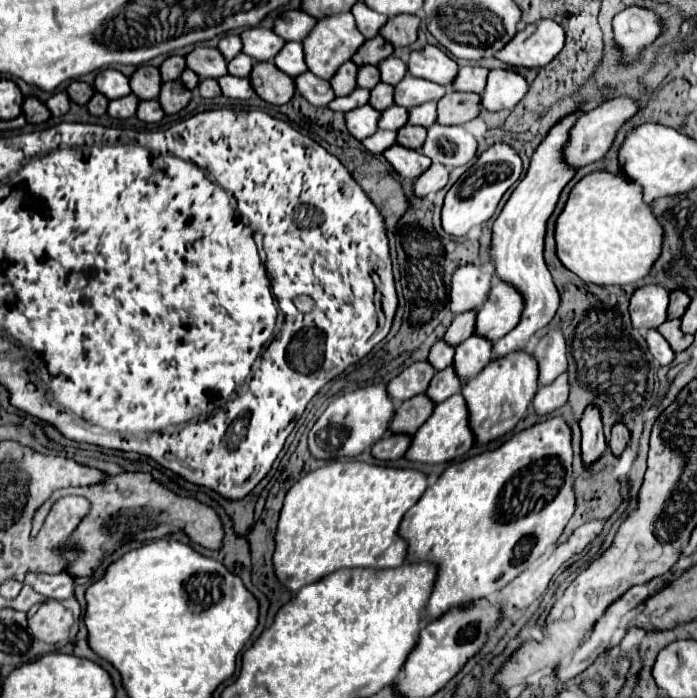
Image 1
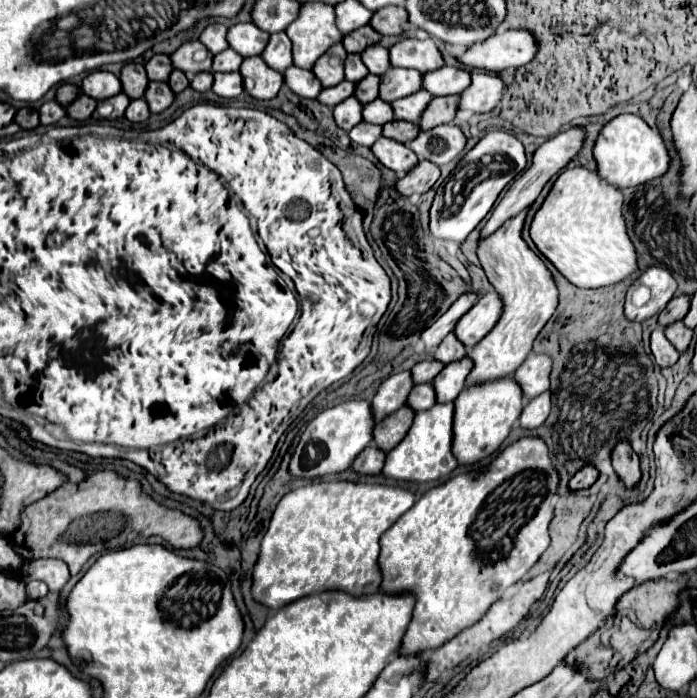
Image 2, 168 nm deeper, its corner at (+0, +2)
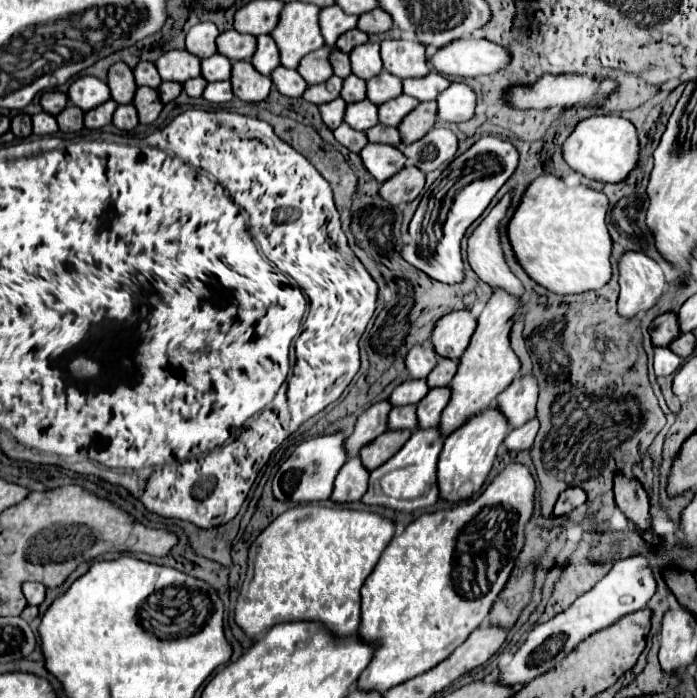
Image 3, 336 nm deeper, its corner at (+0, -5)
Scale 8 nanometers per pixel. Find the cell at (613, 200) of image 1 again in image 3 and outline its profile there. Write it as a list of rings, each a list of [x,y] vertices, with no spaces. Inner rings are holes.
[[[544,174],[532,180],[508,222],[508,240],[522,270],[534,282],[538,282],[540,286],[556,294],[580,294],[586,290],[602,288],[612,274],[612,268],[610,268],[612,240],[608,236],[606,222],[604,222],[606,210],[608,210],[608,200],[598,190],[592,190],[582,184],[566,186],[560,178],[552,174]]]

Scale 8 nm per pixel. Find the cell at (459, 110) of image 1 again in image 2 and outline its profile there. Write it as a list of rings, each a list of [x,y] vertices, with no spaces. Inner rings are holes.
[[[444,95],[444,97],[434,97],[428,103],[428,109],[420,117],[420,129],[432,129],[442,123],[450,123],[458,113],[458,95]]]

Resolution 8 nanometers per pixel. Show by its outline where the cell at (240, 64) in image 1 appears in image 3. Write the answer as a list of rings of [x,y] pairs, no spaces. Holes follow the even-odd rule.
[[[214,54],[202,60],[202,78],[230,78],[230,60],[222,54]]]

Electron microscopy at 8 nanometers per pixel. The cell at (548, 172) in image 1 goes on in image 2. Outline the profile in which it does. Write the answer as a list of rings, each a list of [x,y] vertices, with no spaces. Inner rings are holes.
[[[530,207],[524,209],[524,213],[510,217],[500,229],[496,229],[496,233],[484,237],[478,245],[480,265],[492,287],[502,297],[504,311],[498,325],[468,353],[468,357],[474,361],[474,367],[468,375],[468,385],[512,375],[532,351],[532,343],[540,333],[540,329],[548,323],[548,319],[556,311],[558,289],[556,283],[552,281],[552,273],[522,239],[524,219],[528,211]]]

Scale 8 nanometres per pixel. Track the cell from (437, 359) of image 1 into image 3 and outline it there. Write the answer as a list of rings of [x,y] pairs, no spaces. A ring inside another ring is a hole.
[[[406,380],[402,382],[398,388],[394,388],[394,392],[390,394],[390,404],[392,406],[408,406],[408,404],[416,404],[418,400],[422,400],[428,392],[428,386],[424,380]]]

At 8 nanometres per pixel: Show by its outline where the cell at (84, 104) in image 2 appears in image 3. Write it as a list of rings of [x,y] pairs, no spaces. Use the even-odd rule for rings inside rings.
[[[68,104],[56,116],[56,122],[58,122],[58,126],[60,126],[62,132],[80,132],[84,128],[84,112],[78,106]]]

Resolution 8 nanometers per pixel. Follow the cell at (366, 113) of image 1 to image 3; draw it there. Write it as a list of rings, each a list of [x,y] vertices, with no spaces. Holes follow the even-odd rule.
[[[330,100],[328,104],[320,104],[318,106],[318,110],[320,110],[320,116],[322,116],[322,120],[324,120],[324,124],[330,128],[330,130],[334,130],[336,126],[340,126],[342,124],[342,120],[344,120],[344,108],[346,108],[346,104],[344,104],[344,100]]]

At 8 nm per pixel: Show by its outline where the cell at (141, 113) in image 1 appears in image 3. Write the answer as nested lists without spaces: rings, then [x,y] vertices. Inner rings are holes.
[[[122,104],[116,108],[114,116],[112,116],[112,124],[118,130],[132,130],[138,126],[138,114],[136,108],[132,104]]]

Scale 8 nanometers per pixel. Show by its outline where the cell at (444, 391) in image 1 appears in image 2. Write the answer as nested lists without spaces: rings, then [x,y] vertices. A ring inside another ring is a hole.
[[[424,383],[424,385],[414,385],[410,397],[408,397],[408,405],[414,411],[424,411],[430,409],[432,405],[436,405],[436,391],[432,383]]]

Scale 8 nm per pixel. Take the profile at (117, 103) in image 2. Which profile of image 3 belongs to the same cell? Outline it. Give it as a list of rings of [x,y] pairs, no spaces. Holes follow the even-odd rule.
[[[106,100],[104,104],[88,110],[88,112],[84,114],[84,126],[86,126],[88,130],[98,130],[98,128],[110,124],[116,106],[118,106],[118,104],[116,104],[114,100]]]

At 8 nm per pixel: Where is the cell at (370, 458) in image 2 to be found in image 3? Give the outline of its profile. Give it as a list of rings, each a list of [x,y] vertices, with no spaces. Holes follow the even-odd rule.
[[[350,458],[338,472],[334,480],[334,490],[330,494],[332,502],[356,502],[364,496],[368,488],[370,472],[364,470],[360,458]]]

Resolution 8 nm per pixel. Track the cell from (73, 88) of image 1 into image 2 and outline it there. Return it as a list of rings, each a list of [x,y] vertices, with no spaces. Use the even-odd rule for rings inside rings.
[[[64,83],[64,85],[60,85],[60,87],[58,87],[58,91],[56,91],[56,101],[58,101],[60,105],[68,107],[68,105],[78,97],[78,95],[80,95],[80,89],[78,89],[76,85]]]

